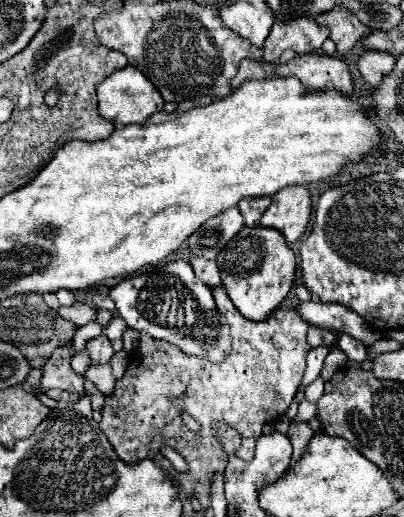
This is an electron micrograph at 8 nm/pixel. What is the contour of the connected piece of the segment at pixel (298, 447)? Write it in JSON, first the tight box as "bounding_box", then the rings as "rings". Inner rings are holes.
{"bounding_box":[287,423,315,467],"rings":[[[291,423],[289,431],[287,431],[287,437],[289,437],[291,443],[293,443],[293,457],[291,457],[291,465],[289,465],[289,467],[293,467],[293,465],[303,457],[303,453],[305,453],[305,449],[307,449],[309,441],[313,439],[313,435],[315,435],[315,433],[307,427],[307,423],[301,423],[301,425],[293,425],[293,423]]]}

